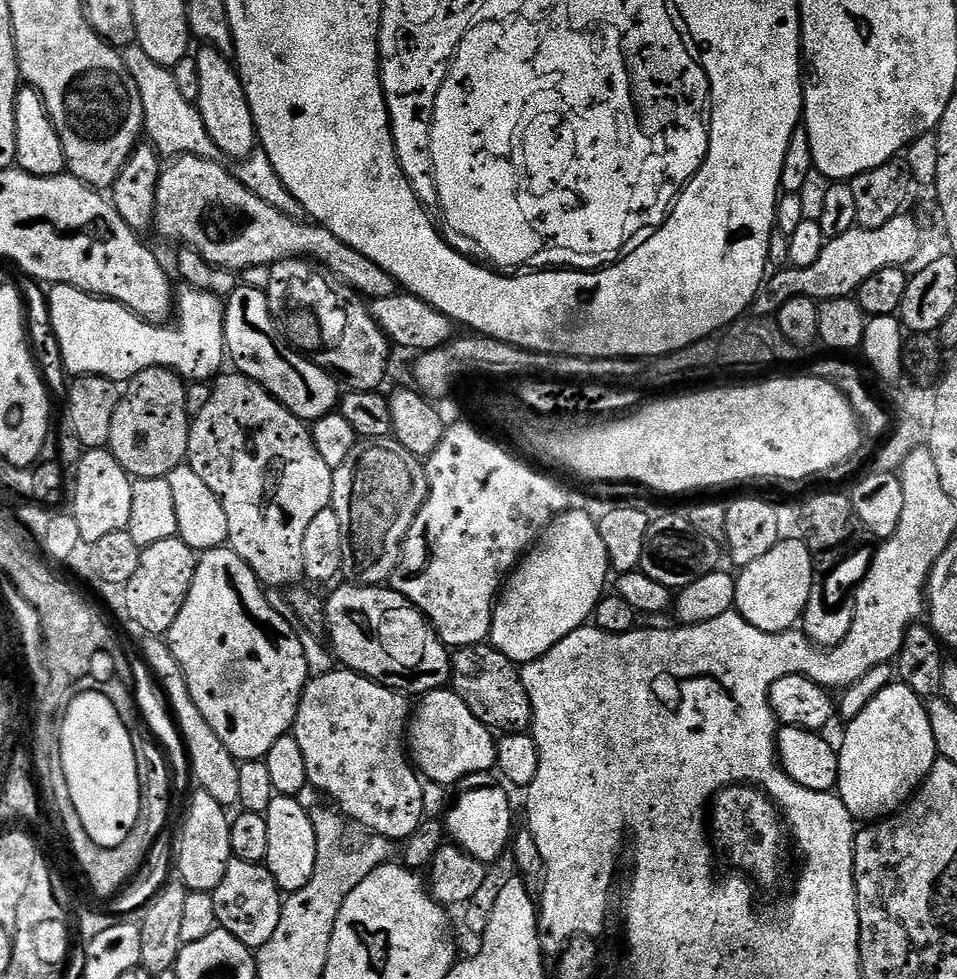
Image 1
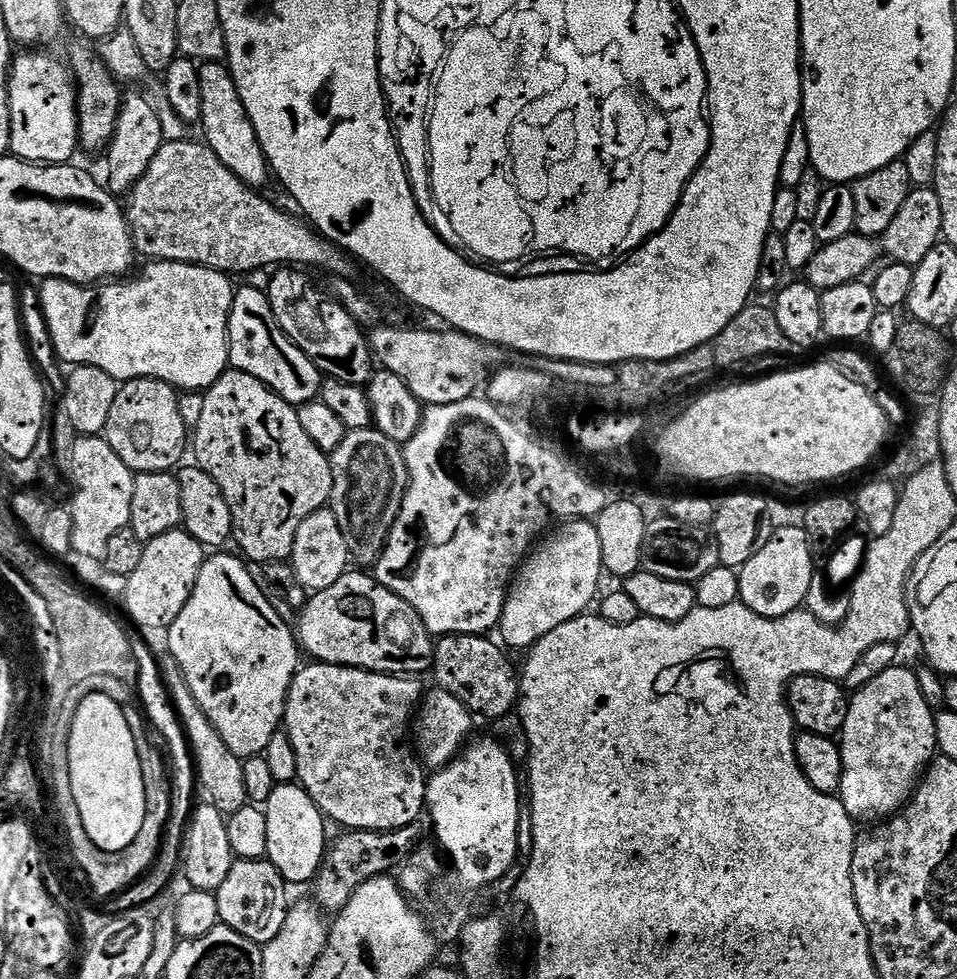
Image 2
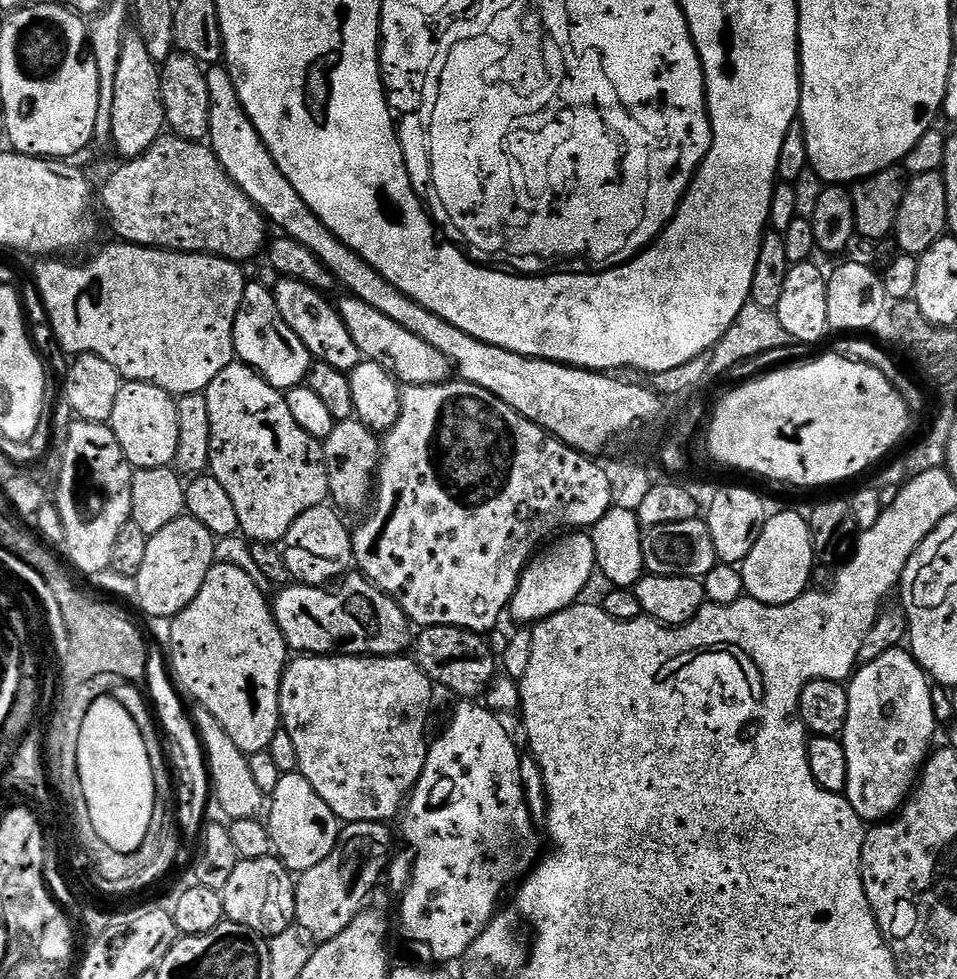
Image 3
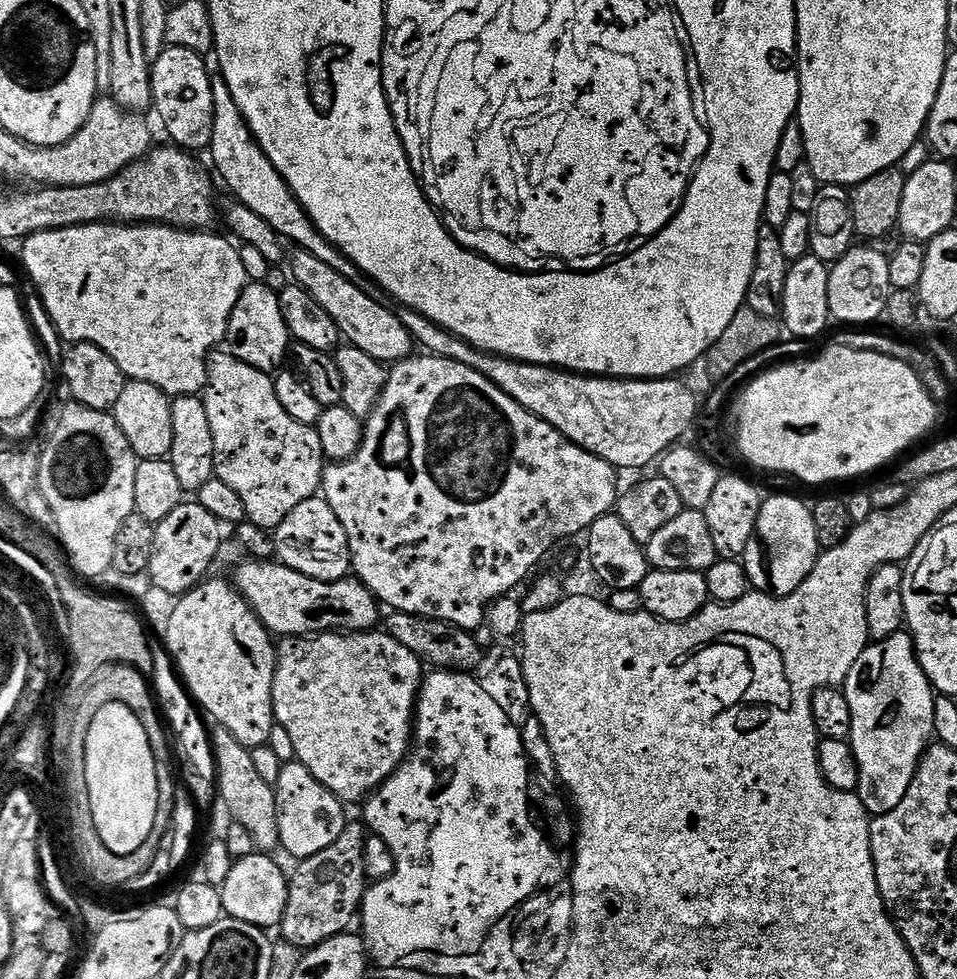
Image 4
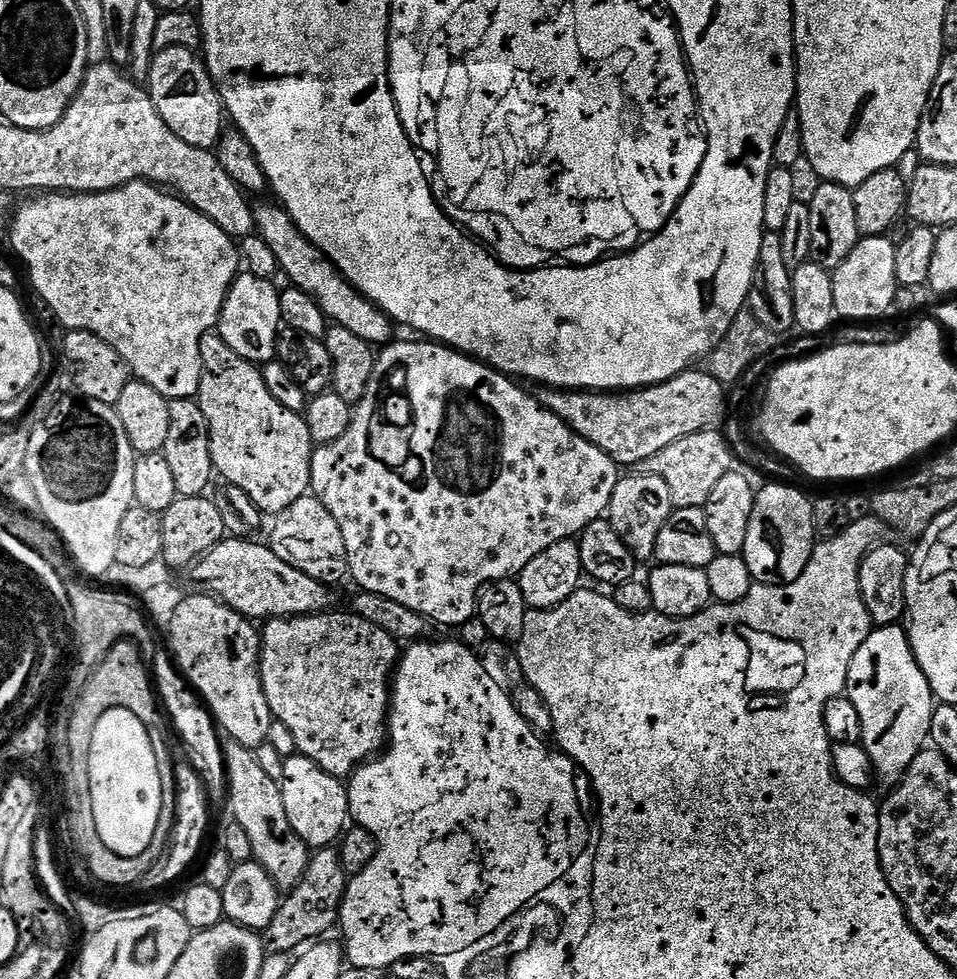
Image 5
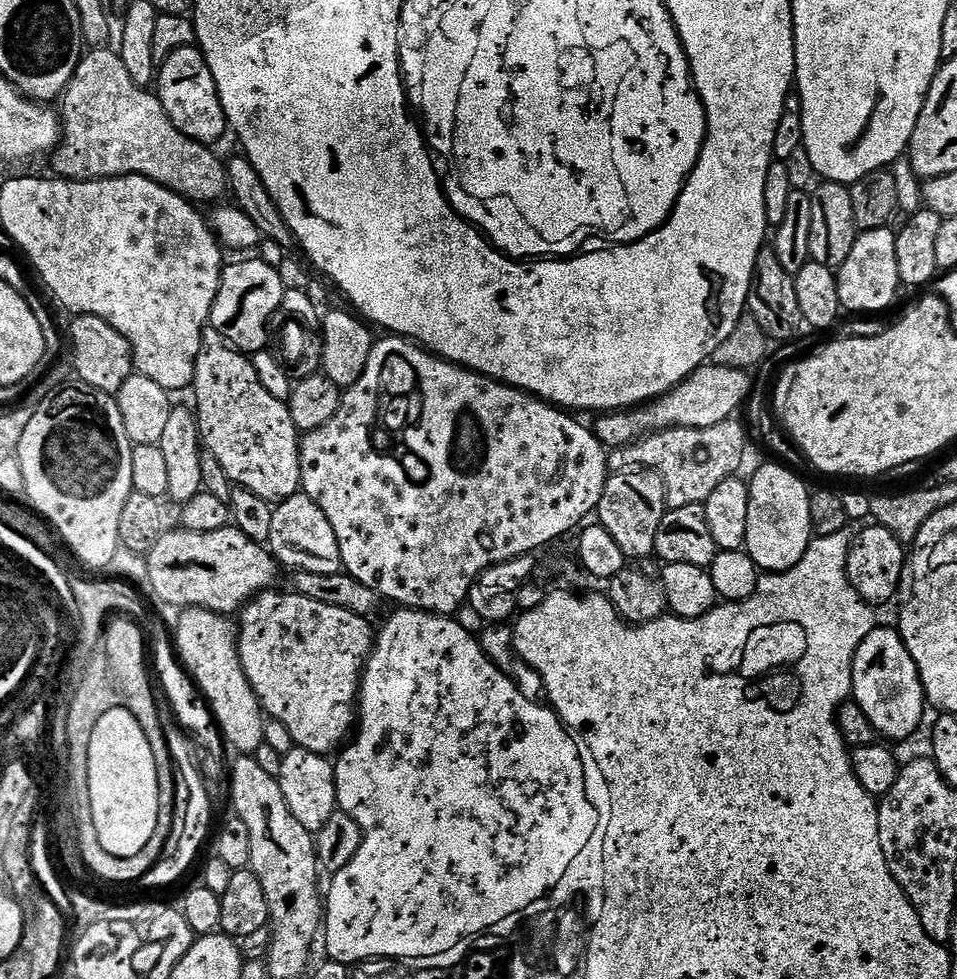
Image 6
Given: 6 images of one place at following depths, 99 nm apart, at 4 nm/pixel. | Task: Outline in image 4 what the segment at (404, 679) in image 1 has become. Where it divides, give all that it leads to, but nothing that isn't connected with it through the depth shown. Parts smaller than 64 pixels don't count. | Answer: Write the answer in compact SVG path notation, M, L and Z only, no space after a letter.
M245 559L235 569L234 587L277 637L317 636L320 632L370 632L381 623L382 608L372 591L355 578L318 581L272 560Z

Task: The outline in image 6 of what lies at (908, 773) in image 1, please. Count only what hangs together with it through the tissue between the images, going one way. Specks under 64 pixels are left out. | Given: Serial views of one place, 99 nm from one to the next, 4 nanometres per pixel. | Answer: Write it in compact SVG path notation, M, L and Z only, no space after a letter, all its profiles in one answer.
M877 626L870 634L866 634L866 642L858 646L852 663L851 699L858 706L862 706L862 710L866 710L866 718L870 718L874 730L885 741L908 740L919 730L920 723L924 720L924 708L926 709L924 687L920 681L918 666L914 658L910 658L910 650L906 650L906 642L895 627Z

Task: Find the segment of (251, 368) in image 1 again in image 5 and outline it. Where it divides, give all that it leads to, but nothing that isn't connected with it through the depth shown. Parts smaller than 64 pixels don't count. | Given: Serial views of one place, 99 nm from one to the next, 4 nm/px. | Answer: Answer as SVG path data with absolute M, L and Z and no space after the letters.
M237 275L222 306L218 334L242 358L257 366L268 364L276 355L276 340L280 337L280 292L260 276Z

